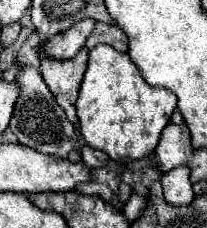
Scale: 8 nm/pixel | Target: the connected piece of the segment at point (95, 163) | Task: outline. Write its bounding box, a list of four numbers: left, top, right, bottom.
[82,146,110,168]

